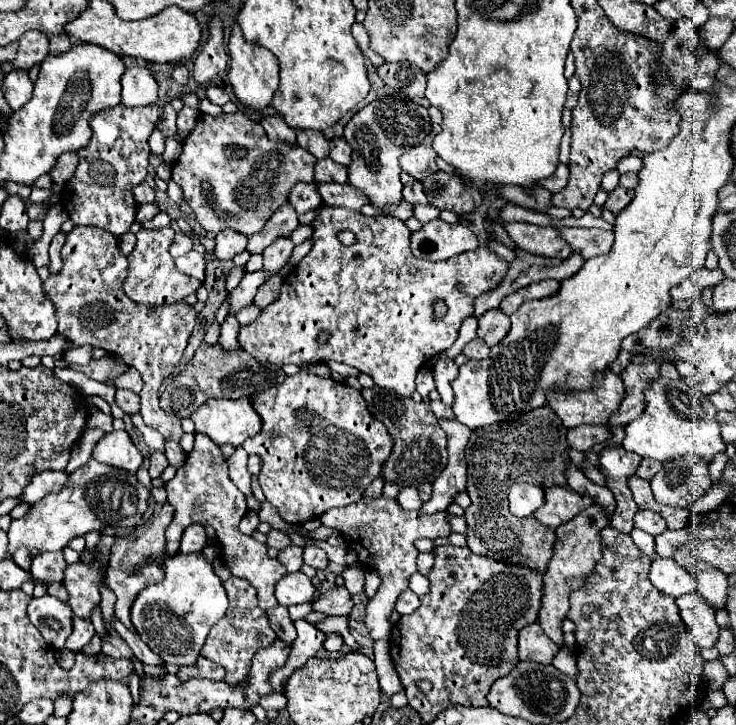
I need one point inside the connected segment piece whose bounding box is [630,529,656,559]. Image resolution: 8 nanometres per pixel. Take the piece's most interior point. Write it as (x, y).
(646, 544)

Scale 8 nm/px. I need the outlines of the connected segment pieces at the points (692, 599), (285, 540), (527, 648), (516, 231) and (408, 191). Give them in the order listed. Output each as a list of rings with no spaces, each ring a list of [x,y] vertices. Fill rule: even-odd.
[[[688,593],[676,599],[676,605],[680,607],[680,615],[688,627],[690,641],[698,647],[712,647],[718,639],[718,625],[714,619],[714,607],[698,593]]]
[[[272,529],[272,531],[268,533],[268,547],[284,549],[284,547],[290,547],[290,545],[292,545],[292,539],[290,539],[286,533],[276,531],[276,529]]]
[[[532,623],[518,633],[518,657],[520,657],[520,661],[552,663],[556,653],[558,653],[556,643],[540,629],[538,623]]]
[[[506,223],[504,229],[520,249],[526,249],[534,255],[558,259],[566,259],[572,255],[570,245],[562,241],[562,235],[554,227],[538,227],[530,223]]]
[[[418,181],[404,187],[404,199],[408,203],[412,203],[412,205],[416,205],[416,203],[428,203],[428,199],[424,195],[424,189],[422,189],[422,183],[418,183]]]

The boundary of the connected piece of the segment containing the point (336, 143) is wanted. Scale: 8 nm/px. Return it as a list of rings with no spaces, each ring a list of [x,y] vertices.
[[[334,137],[334,139],[330,139],[330,157],[332,157],[336,163],[344,165],[344,167],[350,165],[350,147],[348,147],[348,143],[344,141],[344,137]]]

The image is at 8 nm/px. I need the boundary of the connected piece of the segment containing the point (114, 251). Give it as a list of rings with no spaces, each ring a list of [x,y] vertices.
[[[74,227],[66,235],[62,261],[62,271],[58,275],[50,275],[44,281],[44,291],[50,293],[50,301],[56,305],[58,331],[66,335],[74,347],[102,347],[104,351],[122,357],[128,367],[140,371],[144,381],[144,387],[140,391],[140,415],[144,417],[144,423],[148,427],[156,429],[166,439],[164,453],[170,465],[180,469],[186,463],[188,455],[180,447],[184,431],[178,417],[166,415],[160,409],[158,387],[172,375],[184,355],[186,341],[196,325],[194,307],[186,305],[184,301],[162,307],[146,307],[130,301],[122,293],[122,281],[126,277],[128,261],[120,251],[118,239],[102,229]]]

